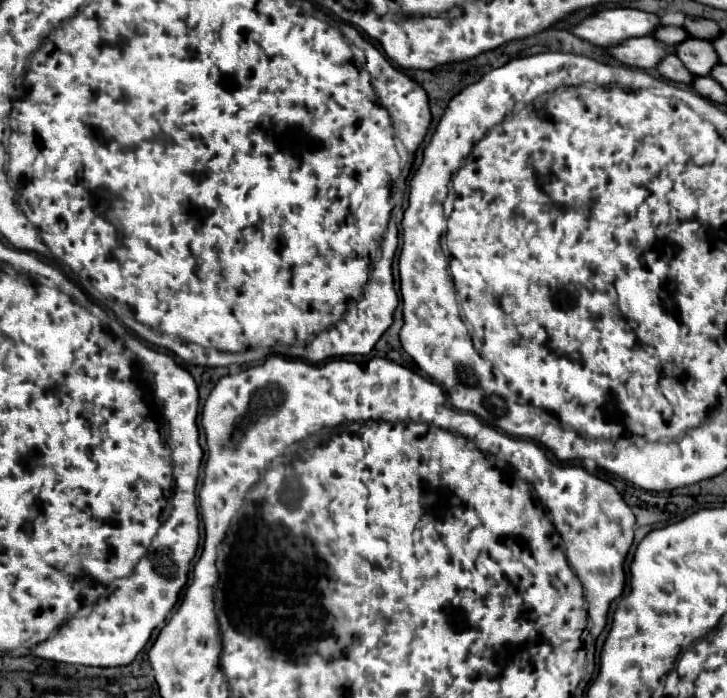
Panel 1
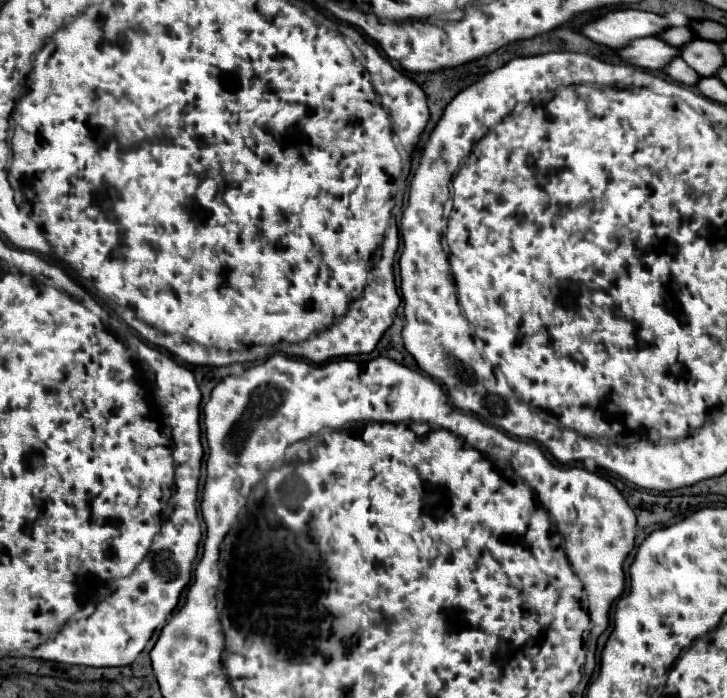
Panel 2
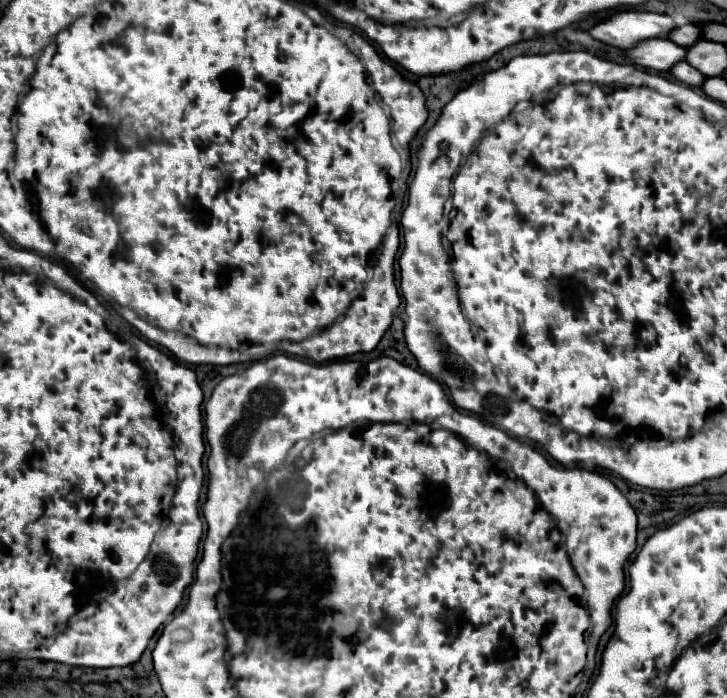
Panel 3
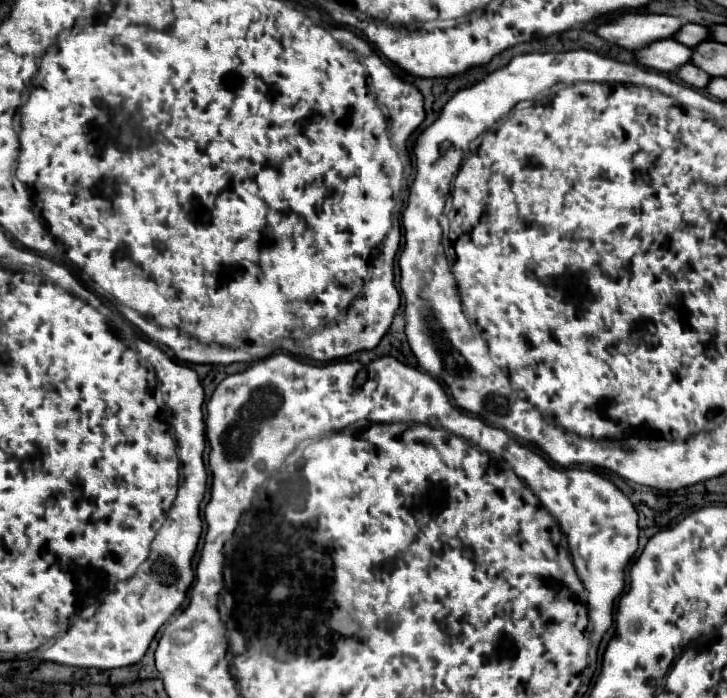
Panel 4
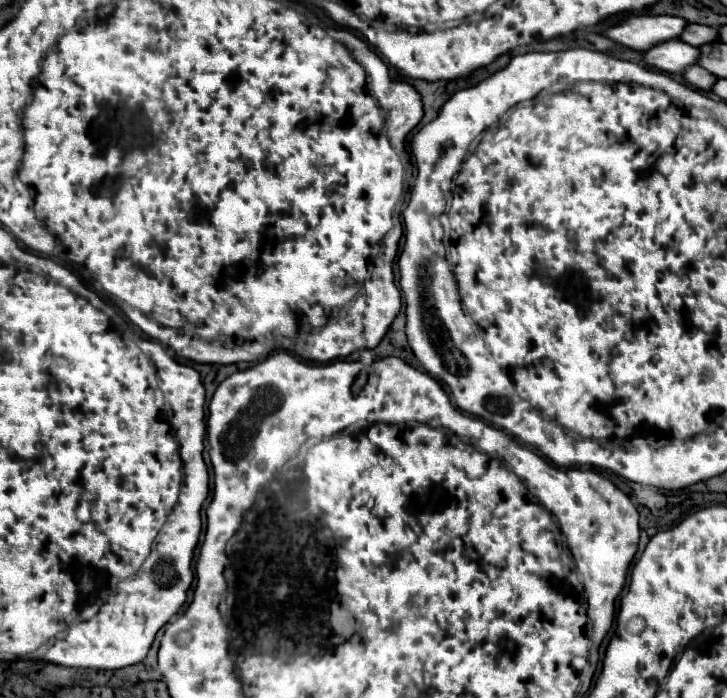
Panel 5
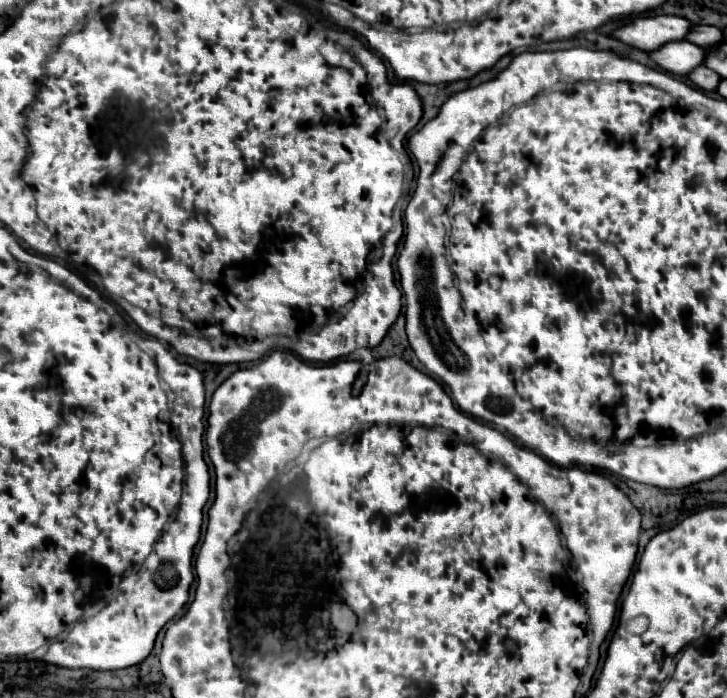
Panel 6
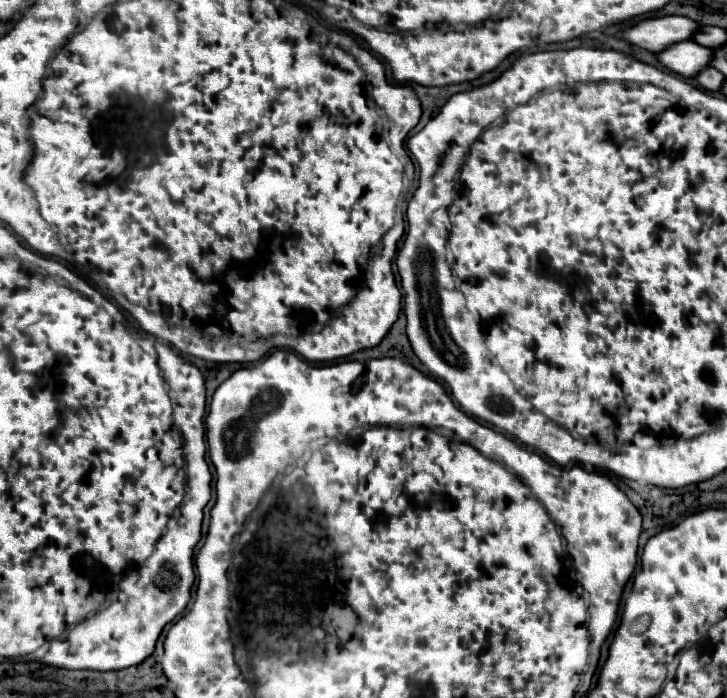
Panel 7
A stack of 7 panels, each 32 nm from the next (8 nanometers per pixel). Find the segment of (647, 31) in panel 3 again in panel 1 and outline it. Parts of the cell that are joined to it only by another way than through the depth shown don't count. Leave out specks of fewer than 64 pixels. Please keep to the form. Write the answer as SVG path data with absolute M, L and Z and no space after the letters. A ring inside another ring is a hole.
M608 8L582 20L578 26L570 28L570 32L596 46L610 48L630 38L650 36L658 26L662 26L662 20L656 14L634 8Z

